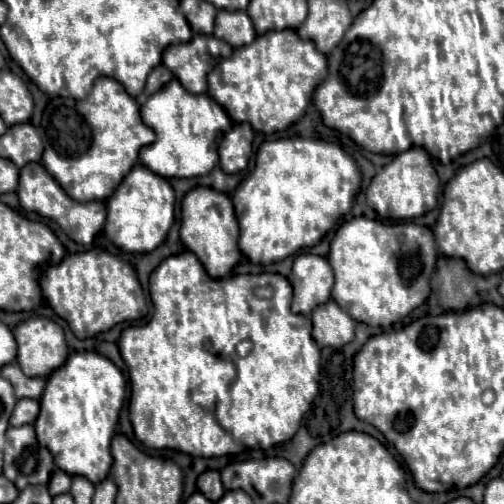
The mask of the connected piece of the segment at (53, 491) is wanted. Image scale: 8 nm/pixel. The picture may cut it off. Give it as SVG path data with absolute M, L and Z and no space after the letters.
M55 470L55 474L51 476L51 482L49 482L49 494L51 496L65 494L65 492L69 492L69 488L71 488L71 476L63 470Z

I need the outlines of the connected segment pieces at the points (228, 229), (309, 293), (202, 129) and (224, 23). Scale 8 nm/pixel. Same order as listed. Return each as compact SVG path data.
M207 186L191 188L181 204L181 242L191 250L211 278L223 278L231 274L233 266L239 262L241 252L237 248L239 224L235 218L235 210L231 206L231 198L223 192L217 192Z
M299 254L293 262L293 270L289 274L289 282L293 286L293 304L291 310L295 314L309 316L311 310L331 296L333 274L327 258L317 254Z
M175 78L143 102L141 118L157 134L157 140L139 152L139 162L163 178L191 178L211 172L219 160L219 139L231 128L223 107L207 94L187 92Z
M219 10L217 18L215 18L215 32L213 34L217 38L225 40L227 44L231 44L233 48L251 44L257 36L251 18L243 10L235 10L235 12Z

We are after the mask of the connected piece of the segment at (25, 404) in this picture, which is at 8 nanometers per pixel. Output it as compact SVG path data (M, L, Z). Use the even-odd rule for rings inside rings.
M21 398L15 404L15 410L11 414L11 426L23 426L33 424L39 416L39 402L33 398Z

